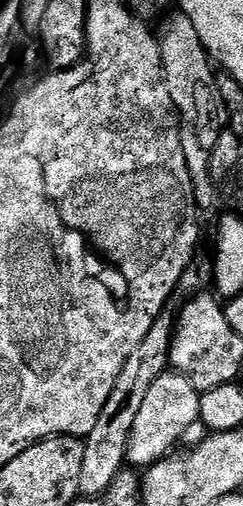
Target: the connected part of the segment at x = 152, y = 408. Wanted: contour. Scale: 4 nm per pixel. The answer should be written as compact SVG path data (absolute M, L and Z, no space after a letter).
M178 371L163 372L154 378L154 386L142 398L138 418L134 421L134 430L130 430L127 463L136 470L146 470L152 464L157 464L177 447L176 444L195 424L202 420L200 397L202 393Z

